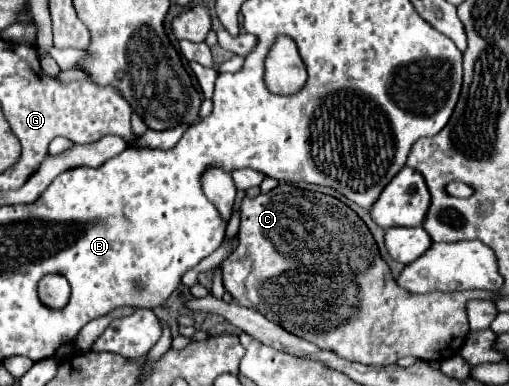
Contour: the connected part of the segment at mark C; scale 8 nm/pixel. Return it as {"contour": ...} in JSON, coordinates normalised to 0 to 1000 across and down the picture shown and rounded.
{"contour":[[[548,472],[548,482],[525,503],[477,513],[466,617],[466,642],[434,684],[438,736],[458,777],[686,938],[760,948],[792,922],[815,922],[839,938],[886,927],[902,917],[921,865],[914,788],[925,772],[957,772],[957,756],[811,762],[780,741],[776,725],[768,725],[768,699],[749,668],[733,606],[682,528],[631,497],[580,487],[564,472]]]}

